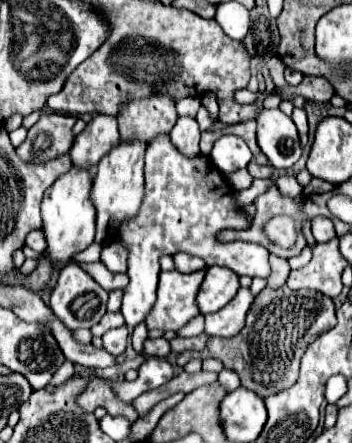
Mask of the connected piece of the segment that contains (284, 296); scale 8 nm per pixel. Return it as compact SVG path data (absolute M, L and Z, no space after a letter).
M287 285L277 289L265 287L255 297L247 313L247 323L239 335L235 335L233 339L211 337L203 351L181 353L177 365L183 367L191 359L203 361L215 357L225 365L225 369L233 369L239 375L243 387L255 391L261 399L265 399L291 387L297 381L299 361L307 345L311 345L321 333L329 331L335 323L335 307L327 295L315 293L311 289L293 291Z

